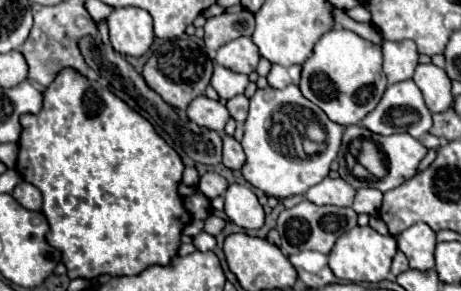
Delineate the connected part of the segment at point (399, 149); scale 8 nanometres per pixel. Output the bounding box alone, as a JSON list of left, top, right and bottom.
[338,133,428,193]

